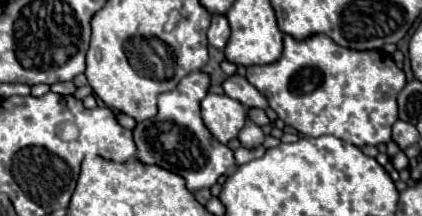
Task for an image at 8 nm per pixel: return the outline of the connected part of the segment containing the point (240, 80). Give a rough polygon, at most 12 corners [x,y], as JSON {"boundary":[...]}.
{"boundary":[[228,77],[224,93],[246,107],[266,109],[266,99],[246,77]]}

